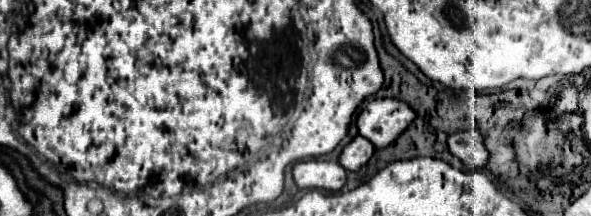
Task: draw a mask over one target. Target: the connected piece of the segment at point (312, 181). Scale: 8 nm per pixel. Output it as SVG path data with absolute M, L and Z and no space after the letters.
M298 161L292 165L292 177L298 187L338 191L346 183L346 171L336 161Z

